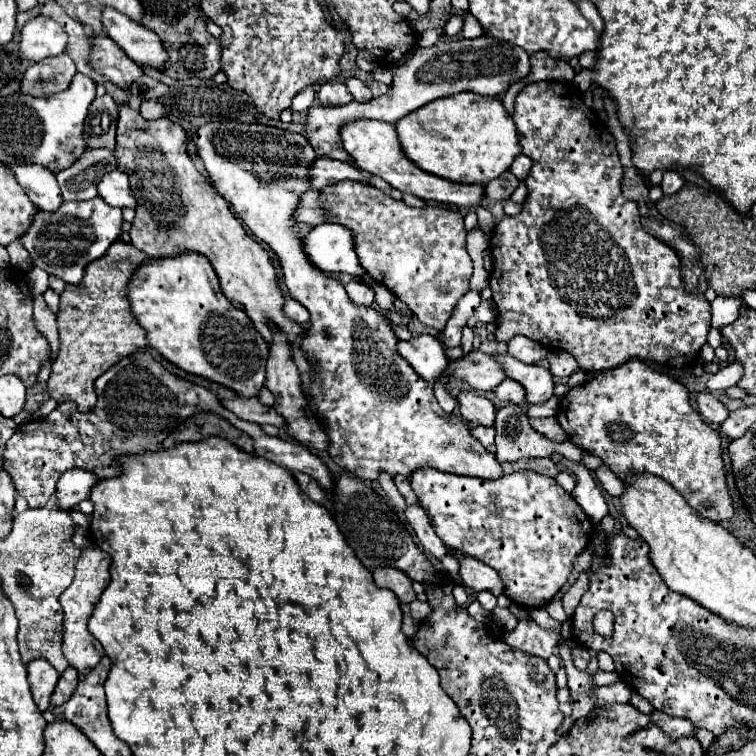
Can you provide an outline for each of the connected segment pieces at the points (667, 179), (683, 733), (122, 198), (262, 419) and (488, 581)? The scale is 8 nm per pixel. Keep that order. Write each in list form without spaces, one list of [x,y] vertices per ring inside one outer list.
[[[668,169],[668,171],[664,173],[664,179],[662,179],[664,195],[674,195],[682,185],[684,185],[684,177],[682,177],[678,171]]]
[[[652,711],[648,715],[652,719],[652,723],[656,723],[660,727],[660,731],[664,731],[664,735],[668,735],[672,741],[676,739],[684,739],[684,737],[694,737],[694,723],[688,723],[686,719],[676,719],[670,715],[664,715],[662,711]]]
[[[114,169],[110,171],[108,175],[104,175],[98,183],[98,195],[112,207],[130,207],[130,209],[136,209],[136,199],[132,195],[132,189],[130,189],[130,181],[128,181],[128,175],[124,175],[122,171]]]
[[[232,397],[232,399],[222,399],[222,403],[224,403],[226,409],[230,409],[236,417],[240,417],[244,421],[252,421],[252,423],[258,423],[258,425],[270,423],[270,425],[276,425],[276,427],[284,425],[282,415],[278,415],[272,407],[262,405],[256,397],[252,397],[252,399]]]
[[[452,553],[452,555],[460,563],[460,577],[462,577],[464,585],[468,585],[476,593],[488,589],[494,595],[502,595],[502,591],[504,591],[502,581],[492,567],[488,567],[486,563],[480,563],[478,559],[472,559],[470,555],[456,555],[456,553]]]

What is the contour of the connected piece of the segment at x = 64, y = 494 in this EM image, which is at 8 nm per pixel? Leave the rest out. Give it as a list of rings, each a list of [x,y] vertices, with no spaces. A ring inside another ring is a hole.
[[[68,469],[56,483],[56,499],[60,499],[60,509],[72,509],[80,501],[88,499],[90,489],[98,483],[96,475],[84,469]]]

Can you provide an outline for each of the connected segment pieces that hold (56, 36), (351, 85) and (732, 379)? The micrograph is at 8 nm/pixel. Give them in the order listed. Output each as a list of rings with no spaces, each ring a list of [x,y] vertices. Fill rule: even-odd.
[[[38,15],[30,19],[22,29],[20,55],[36,63],[66,53],[66,45],[68,45],[68,37],[64,35],[62,27],[56,21]]]
[[[348,77],[348,79],[344,79],[344,83],[346,83],[348,91],[354,95],[354,99],[356,99],[356,101],[366,103],[366,101],[370,101],[370,99],[372,99],[370,89],[368,89],[360,79],[356,79],[356,77]]]
[[[730,363],[726,367],[720,367],[716,375],[710,375],[708,379],[708,391],[724,391],[732,385],[736,385],[742,377],[742,367],[740,363]]]

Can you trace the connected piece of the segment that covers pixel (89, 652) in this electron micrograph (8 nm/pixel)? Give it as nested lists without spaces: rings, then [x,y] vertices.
[[[86,545],[80,553],[80,559],[76,563],[76,577],[72,581],[72,585],[60,595],[60,605],[64,609],[64,639],[62,639],[62,647],[64,647],[64,657],[68,659],[68,663],[78,671],[78,673],[88,673],[92,671],[98,661],[102,659],[104,651],[102,645],[90,635],[90,631],[86,629],[88,617],[92,613],[94,603],[98,601],[100,593],[106,589],[108,581],[110,581],[110,567],[112,559],[108,553],[104,553],[100,547],[96,545]]]

